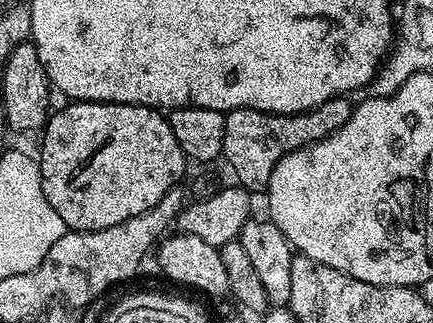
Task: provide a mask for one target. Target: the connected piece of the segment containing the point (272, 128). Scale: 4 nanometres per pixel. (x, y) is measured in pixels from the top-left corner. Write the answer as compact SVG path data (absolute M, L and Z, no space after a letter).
M334 96L329 98L329 102L321 102L321 106L297 114L273 114L252 108L234 108L225 115L225 142L223 143L222 159L227 160L228 166L235 171L235 176L239 179L236 181L242 187L252 194L262 193L267 187L277 162L281 162L281 158L288 156L290 152L296 152L298 148L307 148L310 144L323 140L329 134L341 130L341 126L345 126L345 122L349 122L353 107L352 101L349 101L347 96Z

